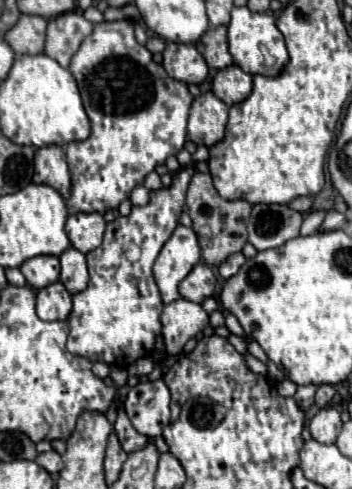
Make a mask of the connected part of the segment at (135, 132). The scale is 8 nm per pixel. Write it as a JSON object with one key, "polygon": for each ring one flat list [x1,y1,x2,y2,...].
{"polygon":[[128,21,98,23,94,33,84,39,78,53,72,57,70,71,78,81,84,109,92,123,92,135,84,141,74,141,66,145,66,161,70,167,72,187,66,199,68,213,106,213,116,209,124,199,130,197,132,189,144,183,144,177,154,171,170,155,176,155,186,143,186,121,192,105,192,95,188,99,188,85,174,81,154,63,152,53,140,45,134,37,134,27]]}

